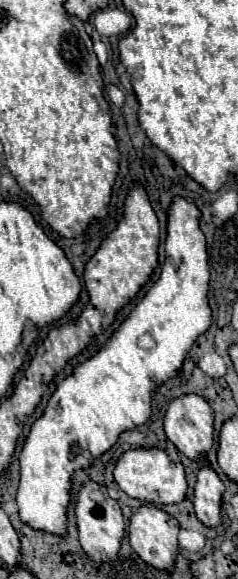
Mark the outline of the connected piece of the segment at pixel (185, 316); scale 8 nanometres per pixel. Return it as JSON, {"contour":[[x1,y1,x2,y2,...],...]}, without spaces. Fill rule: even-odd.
{"contour":[[175,198,169,208,165,264,159,280,149,288,145,298,133,308,117,332,103,344,99,354,79,364,53,392,43,416,35,420,19,456,21,484,17,490,19,520,33,530,51,534,67,534,67,506,71,500,71,476,77,468,89,468,103,452,107,452,125,430,141,426,151,414,151,398,157,386,181,372,183,360,199,334,211,326,211,308,207,302,209,264,207,244,199,228,199,208,187,198],[143,340,155,340,153,348,143,348]]}

